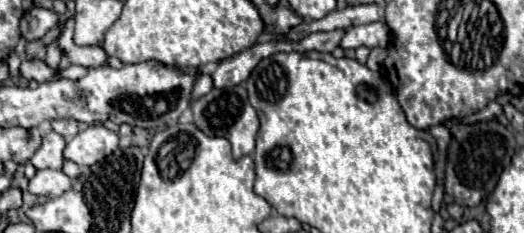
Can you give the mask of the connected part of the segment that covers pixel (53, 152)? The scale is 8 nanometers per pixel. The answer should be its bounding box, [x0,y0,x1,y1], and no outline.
[32,131,64,169]

